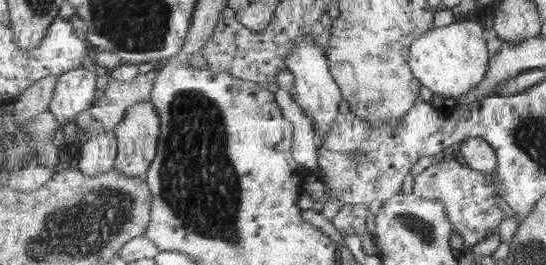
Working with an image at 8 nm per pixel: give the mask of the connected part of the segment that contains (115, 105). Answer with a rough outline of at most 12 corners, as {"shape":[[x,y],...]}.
{"shape":[[159,70],[130,82],[110,77],[96,104],[114,128],[128,108],[151,100]]}

